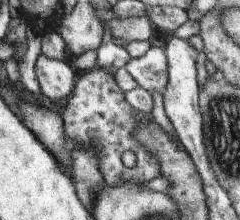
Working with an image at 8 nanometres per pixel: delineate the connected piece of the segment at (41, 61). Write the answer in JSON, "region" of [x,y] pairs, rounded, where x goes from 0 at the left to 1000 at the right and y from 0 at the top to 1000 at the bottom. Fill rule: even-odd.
{"region":[[[163,241],[146,332],[171,414],[204,450],[283,445],[313,395],[325,327],[271,273],[221,268]]]}

